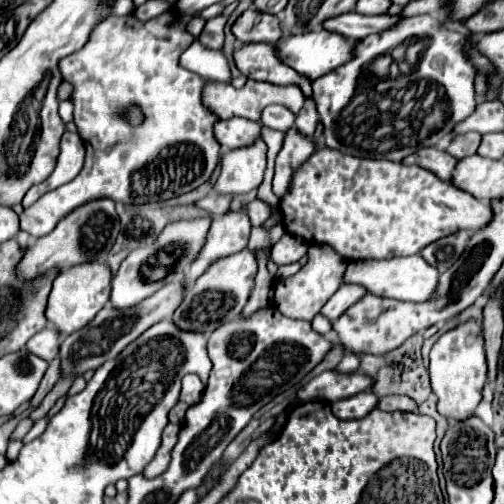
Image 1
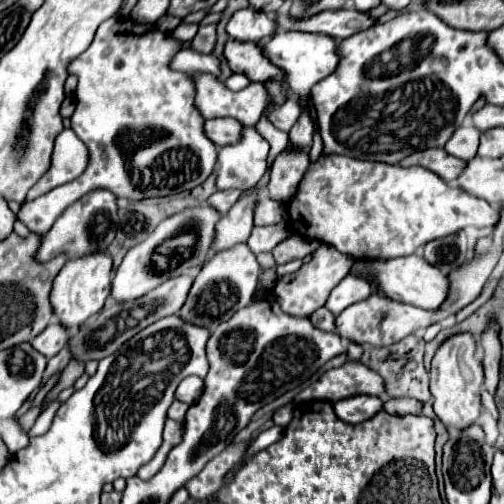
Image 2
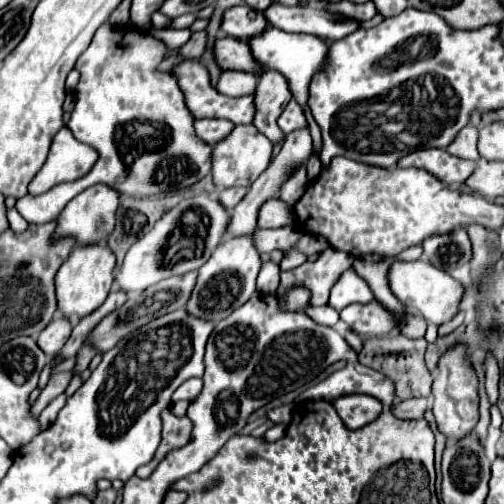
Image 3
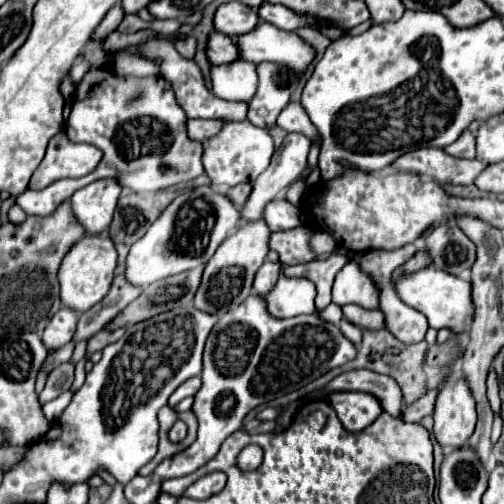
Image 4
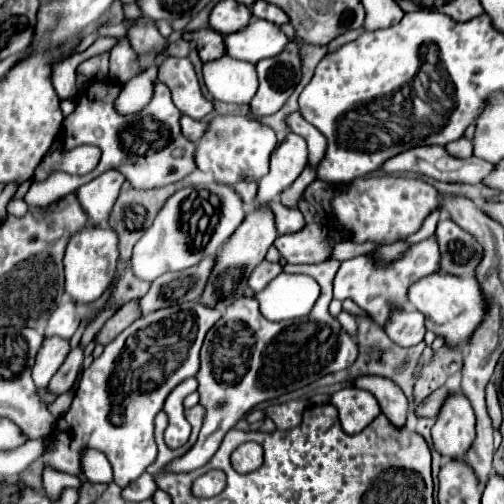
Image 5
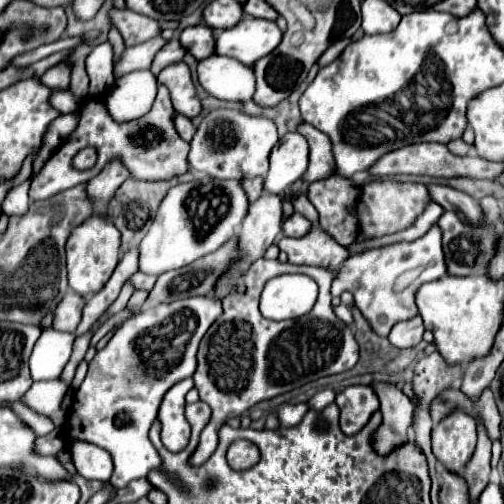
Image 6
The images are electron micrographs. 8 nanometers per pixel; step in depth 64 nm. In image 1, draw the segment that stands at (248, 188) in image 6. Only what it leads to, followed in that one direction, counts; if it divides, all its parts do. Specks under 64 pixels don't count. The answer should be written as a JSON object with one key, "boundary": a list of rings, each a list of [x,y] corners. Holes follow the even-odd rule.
{"boundary":[[[210,192],[206,198],[194,202],[198,208],[210,212],[210,214],[216,214],[216,216],[222,216],[228,212],[228,204],[230,204],[232,196],[218,196],[218,192]]]}

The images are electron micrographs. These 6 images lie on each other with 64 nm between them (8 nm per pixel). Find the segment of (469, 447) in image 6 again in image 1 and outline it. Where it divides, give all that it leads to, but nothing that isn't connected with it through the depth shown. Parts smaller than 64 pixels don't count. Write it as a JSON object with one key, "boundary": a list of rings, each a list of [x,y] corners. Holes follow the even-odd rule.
{"boundary":[[[474,318],[444,332],[430,350],[430,382],[438,396],[438,412],[448,420],[466,420],[476,412],[482,386],[486,384],[486,354],[482,324]]]}

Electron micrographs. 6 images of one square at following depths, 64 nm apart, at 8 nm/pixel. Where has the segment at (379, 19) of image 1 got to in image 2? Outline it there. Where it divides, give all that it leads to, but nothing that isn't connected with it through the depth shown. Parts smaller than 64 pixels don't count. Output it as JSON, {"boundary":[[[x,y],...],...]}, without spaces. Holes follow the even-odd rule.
{"boundary":[[[342,8],[338,12],[316,14],[308,20],[294,20],[286,12],[284,14],[276,12],[276,22],[278,22],[278,26],[282,26],[286,30],[320,32],[320,34],[328,34],[336,40],[344,40],[344,38],[350,38],[358,32],[372,28],[376,24],[376,18],[362,14],[362,12],[356,12],[354,8]]]}

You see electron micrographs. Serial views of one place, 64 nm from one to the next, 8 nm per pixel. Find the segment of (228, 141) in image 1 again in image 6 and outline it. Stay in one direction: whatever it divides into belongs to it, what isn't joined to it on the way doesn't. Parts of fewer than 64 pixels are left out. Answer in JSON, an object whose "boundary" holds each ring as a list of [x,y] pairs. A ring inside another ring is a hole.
{"boundary":[[[176,114],[176,116],[174,116],[174,126],[176,126],[178,134],[180,134],[186,142],[190,142],[192,136],[196,134],[196,126],[192,124],[192,120],[186,118],[186,116],[182,116],[182,114]]]}

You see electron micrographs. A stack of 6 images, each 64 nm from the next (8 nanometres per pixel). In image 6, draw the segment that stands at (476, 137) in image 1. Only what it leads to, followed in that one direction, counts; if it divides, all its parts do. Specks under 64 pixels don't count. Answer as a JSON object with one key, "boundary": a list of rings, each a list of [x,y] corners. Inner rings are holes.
{"boundary":[[[458,138],[458,140],[452,140],[450,144],[448,144],[448,150],[452,152],[452,154],[456,154],[456,156],[468,156],[470,154],[470,144],[466,144],[462,138]]]}

